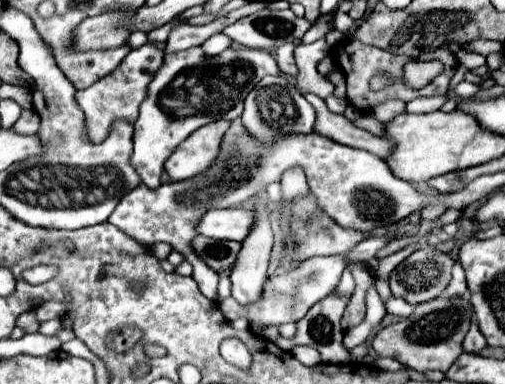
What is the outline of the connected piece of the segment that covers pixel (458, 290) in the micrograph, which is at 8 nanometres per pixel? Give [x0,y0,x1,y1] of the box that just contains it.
[439,261,467,297]

